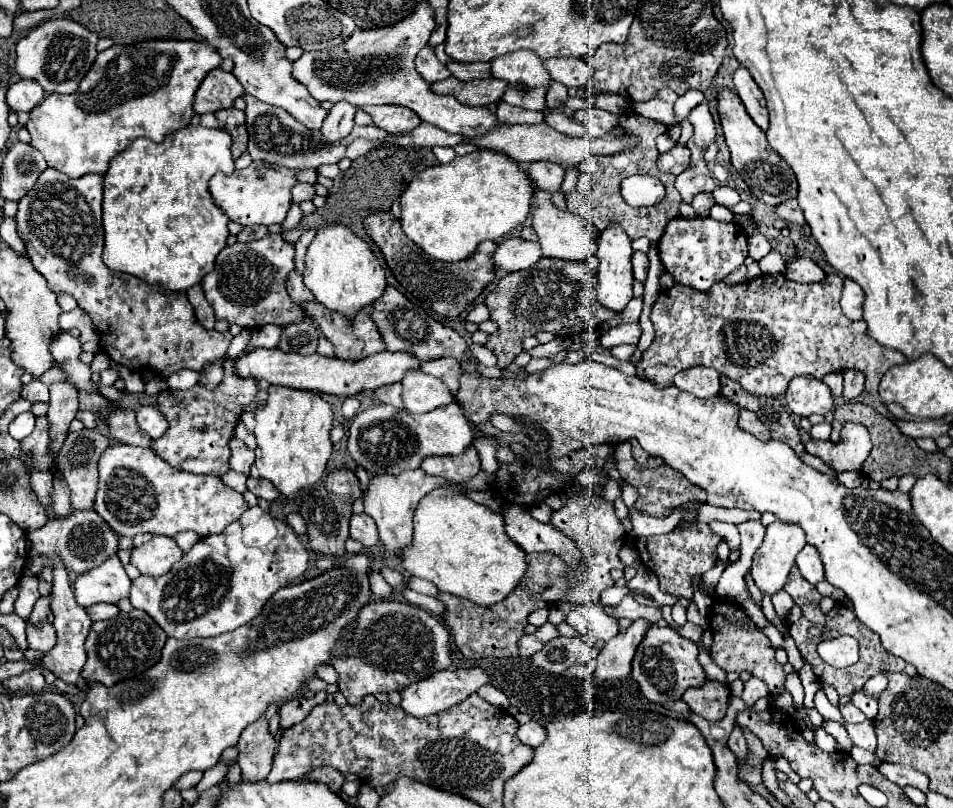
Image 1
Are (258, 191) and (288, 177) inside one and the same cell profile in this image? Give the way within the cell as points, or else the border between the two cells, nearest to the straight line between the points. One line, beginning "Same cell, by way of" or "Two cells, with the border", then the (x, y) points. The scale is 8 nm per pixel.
Same cell, by way of (273, 186)

